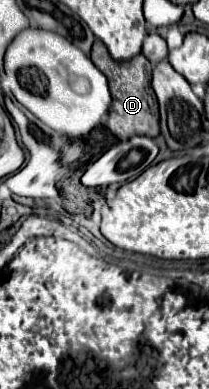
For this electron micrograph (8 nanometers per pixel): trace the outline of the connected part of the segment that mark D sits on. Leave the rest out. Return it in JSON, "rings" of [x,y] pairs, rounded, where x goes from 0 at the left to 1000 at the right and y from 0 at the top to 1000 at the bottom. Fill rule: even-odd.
{"rings":[[[459,103],[440,118],[440,159],[469,170],[469,180],[488,180],[526,211],[526,237],[536,237],[536,272],[526,272],[526,293],[517,293],[517,314],[507,329],[565,355],[565,360],[612,360],[651,344],[708,350],[708,355],[746,355],[766,344],[766,319],[756,319],[756,293],[737,293],[746,283],[746,252],[737,237],[718,226],[718,185],[727,170],[718,159],[660,139],[632,154],[603,159],[555,159],[507,118]]]}

